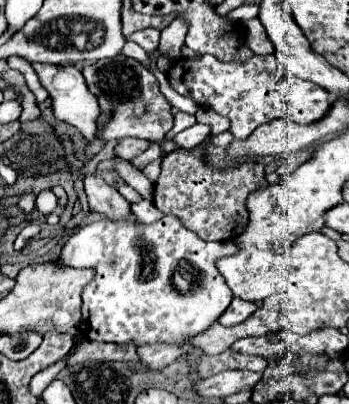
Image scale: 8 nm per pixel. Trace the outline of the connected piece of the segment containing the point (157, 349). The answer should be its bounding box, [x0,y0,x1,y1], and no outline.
[138,346,190,372]

